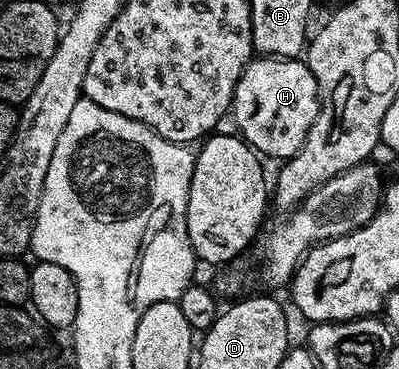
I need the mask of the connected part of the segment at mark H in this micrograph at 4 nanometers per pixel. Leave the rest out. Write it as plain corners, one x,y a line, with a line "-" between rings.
256,56
248,61
243,69
241,79
237,79
237,87
233,91
230,116
235,116
238,136
242,137
256,153
267,157
283,157
290,159
301,151
313,123
321,108
319,84
313,71
303,59
284,59
281,57

